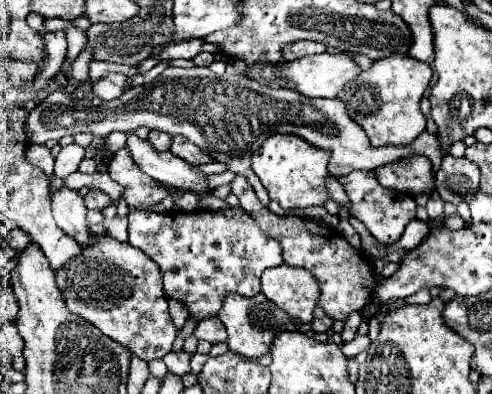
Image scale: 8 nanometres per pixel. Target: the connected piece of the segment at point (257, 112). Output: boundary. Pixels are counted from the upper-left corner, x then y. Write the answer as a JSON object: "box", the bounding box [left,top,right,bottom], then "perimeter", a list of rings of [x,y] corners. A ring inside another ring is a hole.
{"box":[27,67,441,177],"perimeter":[[[193,67],[193,69],[165,69],[153,83],[149,85],[137,85],[129,89],[121,99],[93,105],[87,99],[75,99],[71,95],[65,95],[63,91],[51,93],[47,99],[51,103],[39,103],[27,117],[27,137],[35,145],[45,145],[47,141],[55,139],[59,141],[65,135],[75,135],[79,131],[89,131],[93,135],[107,137],[113,131],[135,131],[139,127],[159,129],[169,135],[183,135],[185,139],[193,141],[197,147],[201,147],[207,153],[253,153],[271,133],[295,133],[307,139],[309,143],[327,149],[331,152],[328,163],[328,171],[333,177],[345,177],[347,173],[355,169],[379,169],[379,165],[389,165],[391,161],[401,161],[403,157],[411,157],[411,153],[419,153],[427,159],[431,159],[433,172],[441,165],[441,145],[439,137],[433,133],[423,131],[411,145],[387,145],[387,147],[371,147],[367,141],[367,135],[363,129],[347,115],[343,103],[339,99],[307,99],[291,89],[273,89],[267,85],[261,85],[241,73],[225,73],[217,77],[211,73],[209,67]]]}

